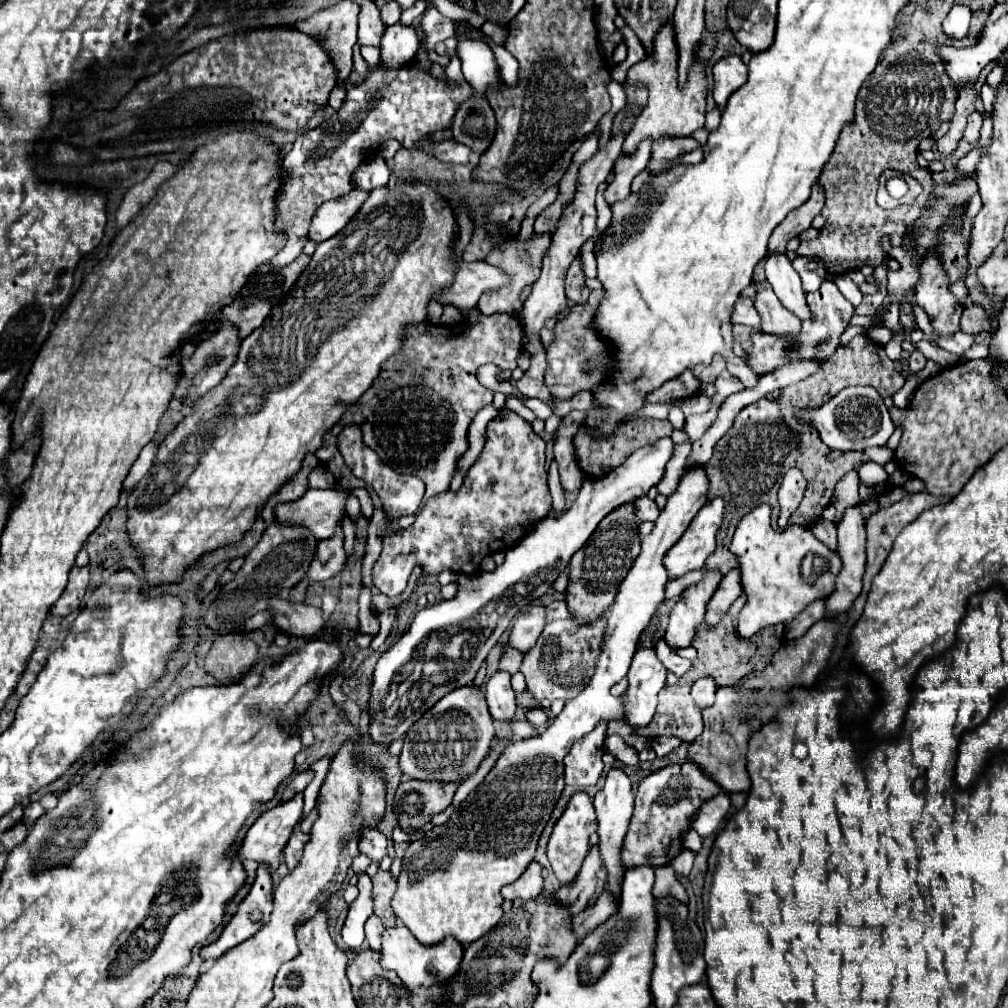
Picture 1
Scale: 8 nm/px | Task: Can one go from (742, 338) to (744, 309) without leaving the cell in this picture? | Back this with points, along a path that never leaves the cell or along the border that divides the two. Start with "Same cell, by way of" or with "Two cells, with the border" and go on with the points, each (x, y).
Two cells, with the border (733, 324), (742, 324), (745, 326), (750, 326), (752, 328), (761, 328)

